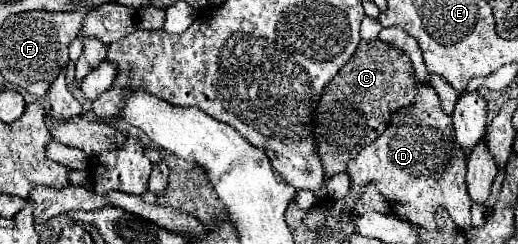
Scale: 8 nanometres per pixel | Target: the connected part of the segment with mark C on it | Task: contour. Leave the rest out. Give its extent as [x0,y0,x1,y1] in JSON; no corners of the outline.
[316,39,416,173]

